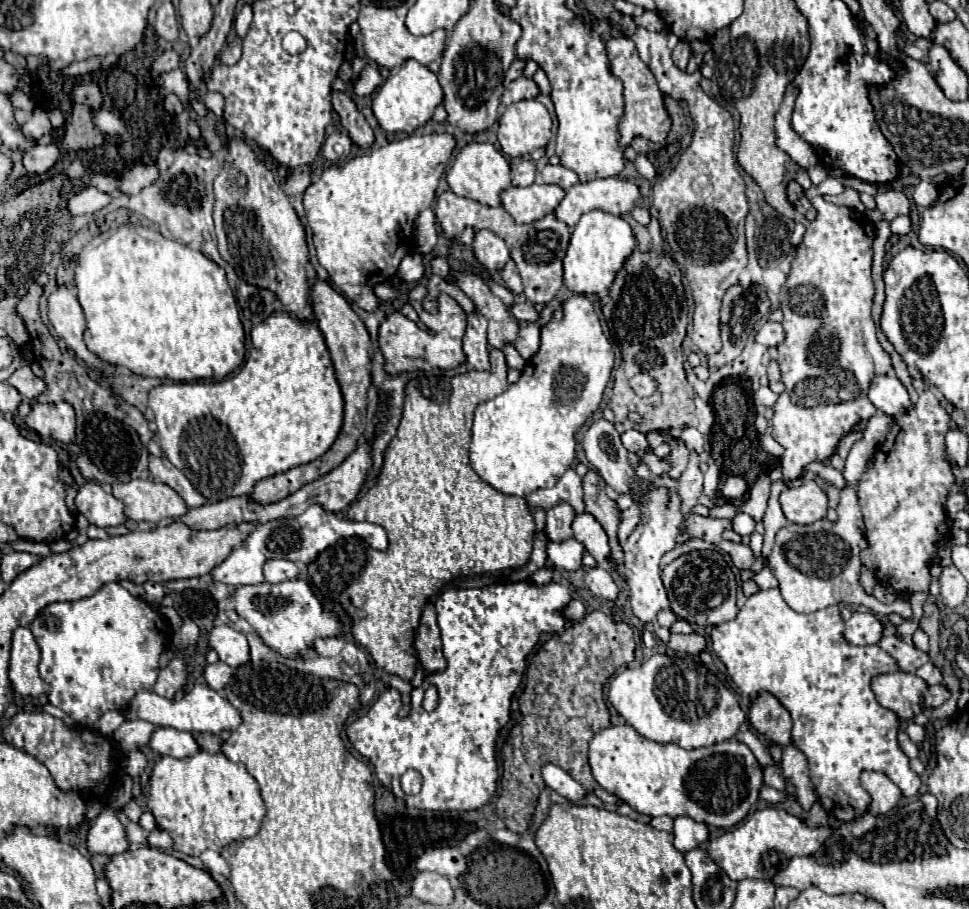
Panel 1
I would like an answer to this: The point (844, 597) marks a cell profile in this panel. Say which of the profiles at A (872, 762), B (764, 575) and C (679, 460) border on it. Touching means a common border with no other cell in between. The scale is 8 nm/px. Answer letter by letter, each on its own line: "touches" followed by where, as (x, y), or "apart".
A: touches (802, 612)
B: touches (773, 574)
C: apart

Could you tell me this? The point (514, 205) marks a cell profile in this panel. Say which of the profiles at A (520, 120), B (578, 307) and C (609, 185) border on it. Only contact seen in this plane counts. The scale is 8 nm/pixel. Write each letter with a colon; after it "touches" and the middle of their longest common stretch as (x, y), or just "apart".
A: apart
B: apart
C: touches (560, 201)

